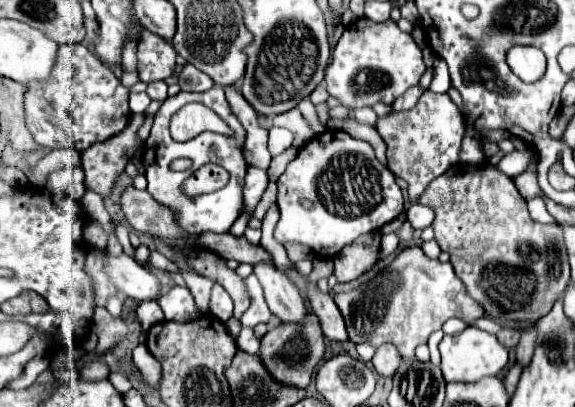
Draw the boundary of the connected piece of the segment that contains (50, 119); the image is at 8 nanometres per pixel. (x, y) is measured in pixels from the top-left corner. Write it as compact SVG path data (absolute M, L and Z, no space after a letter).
M60 45L54 73L46 81L28 83L24 95L26 125L34 139L48 149L74 147L82 151L86 145L106 141L126 127L130 119L128 93L130 89L122 87L112 69L102 65L86 45Z

